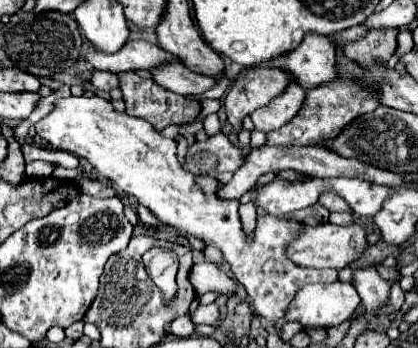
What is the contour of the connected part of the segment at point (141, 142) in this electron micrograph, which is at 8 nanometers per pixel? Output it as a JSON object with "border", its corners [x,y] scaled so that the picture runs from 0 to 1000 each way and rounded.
{"border":[[[167,276],[134,287],[129,316],[86,351],[86,385],[134,431],[206,454],[239,506],[258,511],[287,552],[316,557],[392,644],[426,655],[440,672],[459,672],[493,701],[522,707],[560,793],[603,856],[612,897],[646,925],[675,920],[703,839],[727,816],[809,805],[804,776],[722,770],[684,741],[684,701],[713,672],[718,644],[632,615],[617,626],[608,690],[593,695],[569,626],[569,575],[522,575],[517,552],[531,534],[522,517],[435,489],[421,466],[421,408],[411,397],[392,397],[340,339],[278,322],[263,287],[239,276]]]}

